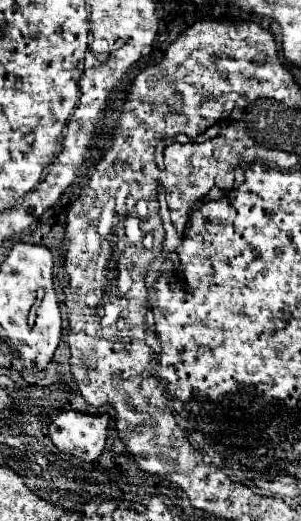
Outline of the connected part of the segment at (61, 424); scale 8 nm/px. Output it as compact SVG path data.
M77 410L61 412L49 426L53 444L81 460L95 460L105 448L109 414L85 414Z

